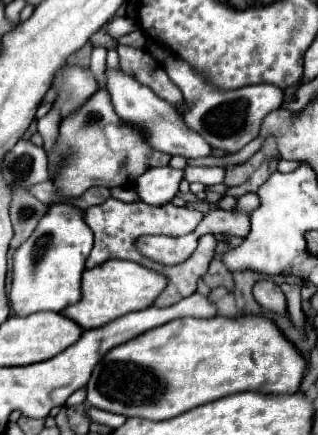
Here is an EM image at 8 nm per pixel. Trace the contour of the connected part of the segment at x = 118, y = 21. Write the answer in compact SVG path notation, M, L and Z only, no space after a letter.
M113 18L109 24L107 24L107 32L109 32L109 36L113 36L113 38L121 38L121 36L125 36L125 34L129 34L129 32L133 32L137 28L137 24L135 24L135 20L133 18Z

